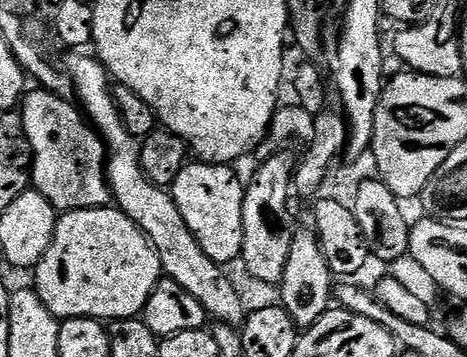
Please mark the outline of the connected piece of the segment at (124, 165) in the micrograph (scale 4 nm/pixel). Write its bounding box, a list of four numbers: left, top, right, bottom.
[64,55,248,326]

